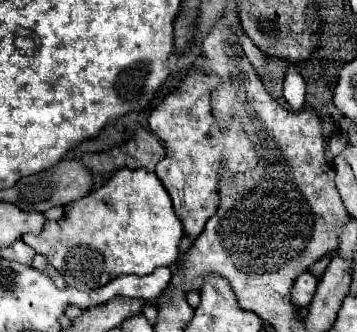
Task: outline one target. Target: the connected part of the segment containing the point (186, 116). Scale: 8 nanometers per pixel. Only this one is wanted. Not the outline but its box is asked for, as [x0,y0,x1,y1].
[148,69,256,241]

